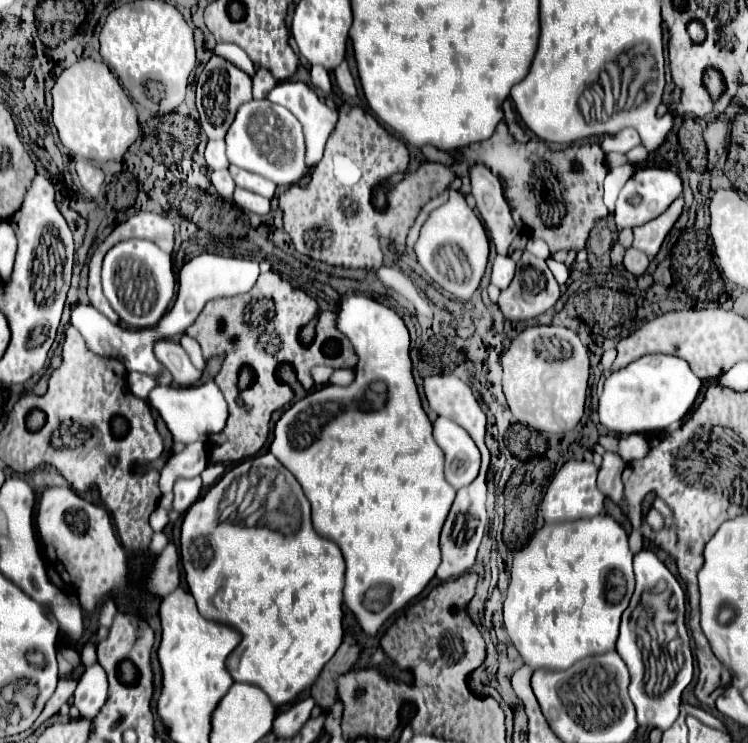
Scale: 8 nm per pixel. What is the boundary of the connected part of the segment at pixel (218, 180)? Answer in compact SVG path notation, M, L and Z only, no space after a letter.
M229 169L213 171L213 173L211 173L211 183L215 185L217 193L219 193L223 199L227 199L227 201L231 201L231 199L233 199L235 183L233 183L233 179L231 179L231 173L229 173Z

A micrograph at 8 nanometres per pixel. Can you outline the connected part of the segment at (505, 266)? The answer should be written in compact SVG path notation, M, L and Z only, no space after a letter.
M497 255L493 261L493 267L491 267L489 283L495 285L499 291L503 291L513 281L513 275L515 275L515 261L511 257Z

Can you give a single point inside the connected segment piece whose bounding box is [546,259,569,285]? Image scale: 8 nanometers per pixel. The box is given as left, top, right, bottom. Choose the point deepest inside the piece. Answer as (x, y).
(560, 271)

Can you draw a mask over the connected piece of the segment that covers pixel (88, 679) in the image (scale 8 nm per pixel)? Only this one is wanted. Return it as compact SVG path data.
M99 663L85 669L85 673L77 683L75 701L73 701L73 705L81 711L83 717L93 719L99 713L99 709L107 699L107 685L109 683L107 683L105 669Z

